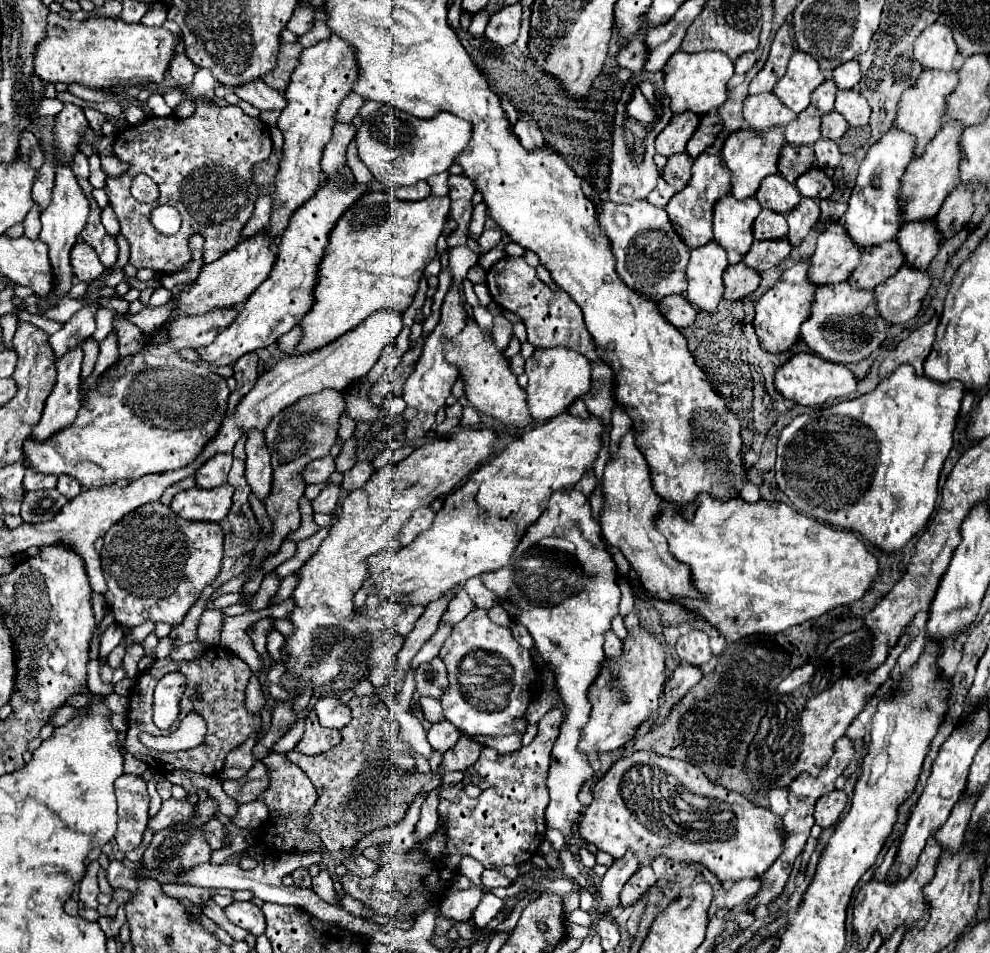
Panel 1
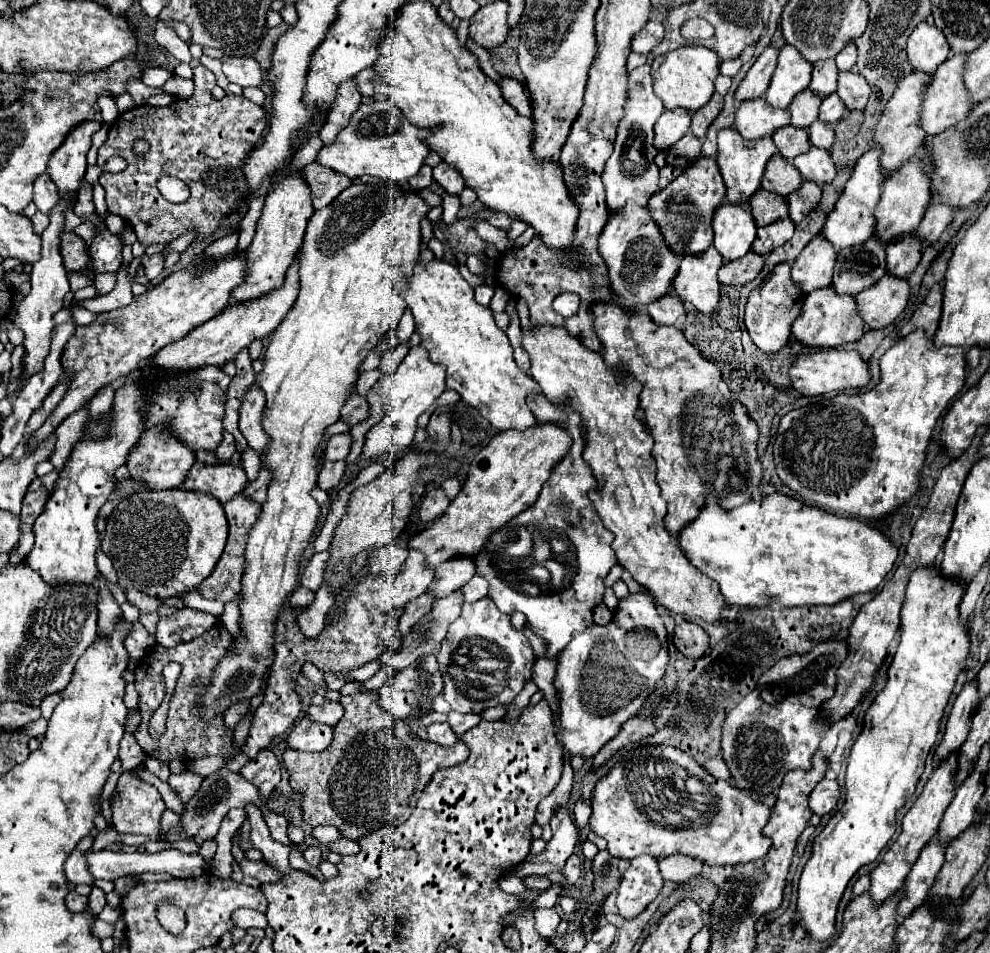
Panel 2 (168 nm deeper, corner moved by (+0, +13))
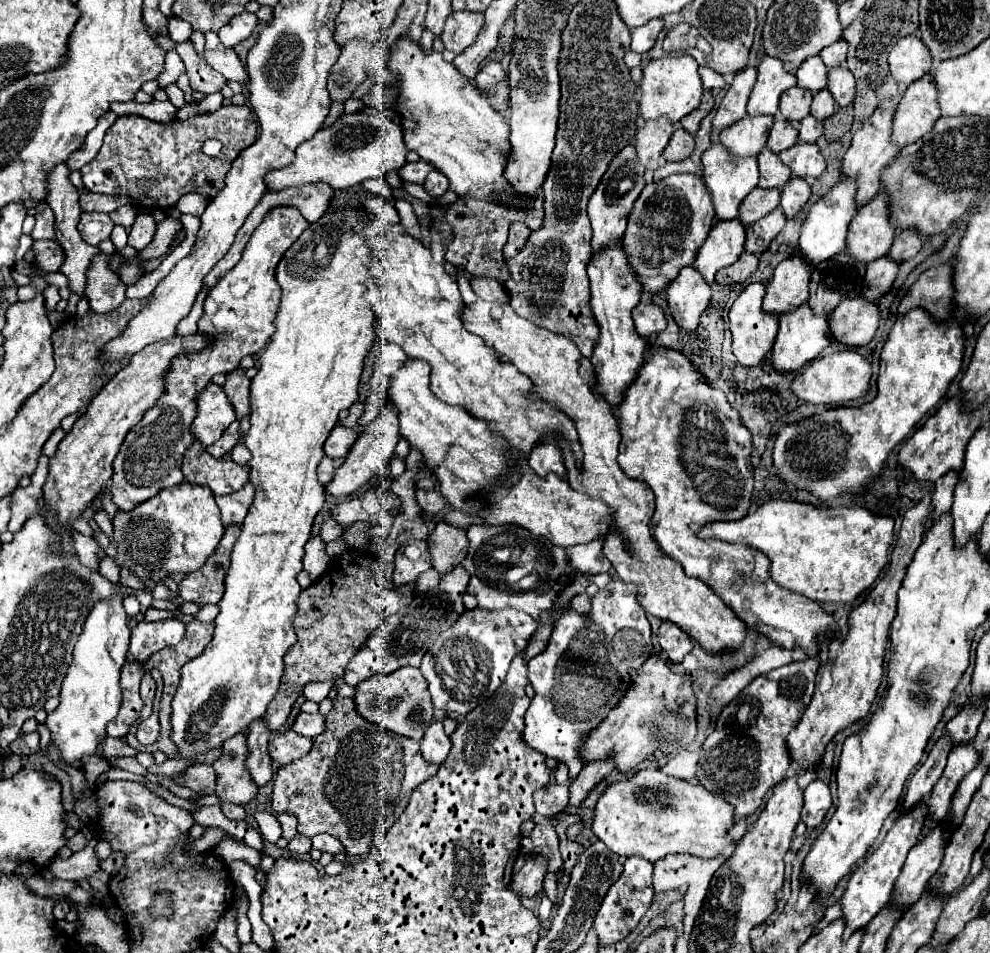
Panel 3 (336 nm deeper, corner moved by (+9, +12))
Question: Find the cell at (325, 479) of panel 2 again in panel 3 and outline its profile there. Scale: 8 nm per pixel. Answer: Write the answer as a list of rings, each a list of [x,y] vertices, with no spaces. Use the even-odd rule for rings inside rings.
[[[325,456],[325,458],[319,462],[319,468],[317,468],[317,478],[319,478],[319,482],[321,482],[323,486],[327,486],[329,480],[333,478],[335,470],[337,470],[341,464],[343,464],[341,458],[329,458],[329,456]]]

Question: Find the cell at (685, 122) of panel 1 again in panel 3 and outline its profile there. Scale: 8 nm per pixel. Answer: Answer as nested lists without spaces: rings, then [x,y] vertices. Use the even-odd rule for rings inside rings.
[[[659,118],[659,120],[645,122],[645,126],[637,132],[635,152],[637,152],[639,162],[647,170],[657,170],[659,168],[661,154],[663,154],[667,142],[669,142],[673,130],[675,130],[675,126],[669,120]]]

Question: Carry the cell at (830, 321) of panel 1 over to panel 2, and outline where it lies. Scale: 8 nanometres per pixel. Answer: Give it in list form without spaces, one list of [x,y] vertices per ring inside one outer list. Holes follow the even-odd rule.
[[[832,285],[806,295],[802,313],[792,323],[792,337],[808,347],[822,347],[822,349],[842,347],[842,345],[858,341],[862,335],[864,335],[864,323],[858,315],[856,297],[854,295],[838,295]]]

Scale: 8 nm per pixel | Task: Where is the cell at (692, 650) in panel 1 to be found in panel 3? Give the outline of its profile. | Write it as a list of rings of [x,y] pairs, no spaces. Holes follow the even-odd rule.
[[[663,622],[657,640],[671,662],[681,662],[685,654],[693,650],[693,640],[673,622]]]

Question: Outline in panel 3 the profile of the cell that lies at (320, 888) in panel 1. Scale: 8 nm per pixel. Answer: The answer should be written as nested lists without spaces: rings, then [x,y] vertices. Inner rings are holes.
[[[297,834],[295,838],[289,840],[289,846],[287,846],[287,848],[289,848],[293,854],[305,854],[305,852],[311,850],[311,840],[309,840],[307,836]]]

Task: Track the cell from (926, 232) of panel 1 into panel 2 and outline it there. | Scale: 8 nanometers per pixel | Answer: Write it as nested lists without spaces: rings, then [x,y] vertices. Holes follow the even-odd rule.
[[[910,233],[904,235],[902,239],[894,239],[886,245],[886,265],[888,265],[888,273],[898,275],[898,277],[908,277],[916,265],[922,259],[922,241]]]

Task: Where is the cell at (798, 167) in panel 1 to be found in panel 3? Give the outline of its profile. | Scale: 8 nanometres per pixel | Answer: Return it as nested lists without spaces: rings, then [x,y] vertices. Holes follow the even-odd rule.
[[[781,114],[775,116],[775,122],[769,130],[769,140],[767,140],[767,148],[773,150],[775,154],[795,146],[799,142],[799,136],[797,136],[797,128],[793,122],[785,120]]]

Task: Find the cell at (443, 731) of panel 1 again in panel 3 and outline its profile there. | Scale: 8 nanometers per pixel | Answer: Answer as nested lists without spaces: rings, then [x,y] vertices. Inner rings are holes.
[[[433,722],[425,730],[425,736],[421,740],[423,758],[427,762],[435,764],[435,766],[441,766],[447,760],[449,750],[451,750],[451,742],[449,742],[449,736],[443,730],[443,724],[441,722]]]

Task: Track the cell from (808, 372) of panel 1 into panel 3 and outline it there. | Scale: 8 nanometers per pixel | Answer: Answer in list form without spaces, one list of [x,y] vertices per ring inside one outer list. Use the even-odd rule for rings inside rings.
[[[843,350],[843,352],[829,354],[825,358],[817,358],[811,364],[807,364],[795,376],[791,388],[795,396],[807,404],[841,406],[849,400],[863,398],[869,390],[869,380],[871,380],[871,364],[857,350]]]

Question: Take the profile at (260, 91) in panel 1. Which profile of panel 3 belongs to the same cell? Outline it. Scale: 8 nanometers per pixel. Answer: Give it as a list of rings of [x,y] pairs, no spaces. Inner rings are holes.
[[[219,44],[215,50],[205,50],[205,60],[209,62],[209,66],[213,70],[223,74],[227,80],[235,80],[241,84],[245,84],[249,80],[247,70],[243,68],[243,64],[233,48]]]

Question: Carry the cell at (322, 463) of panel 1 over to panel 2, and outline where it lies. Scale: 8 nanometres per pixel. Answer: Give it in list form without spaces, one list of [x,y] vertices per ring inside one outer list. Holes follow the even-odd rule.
[[[342,433],[342,435],[334,435],[324,449],[324,459],[326,461],[338,461],[338,459],[346,459],[348,451],[352,445],[352,437],[350,433]]]

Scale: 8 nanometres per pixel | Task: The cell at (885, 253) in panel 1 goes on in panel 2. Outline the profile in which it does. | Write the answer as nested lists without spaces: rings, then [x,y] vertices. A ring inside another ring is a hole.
[[[874,235],[866,243],[846,247],[838,253],[834,267],[834,289],[838,293],[858,295],[872,287],[886,273],[886,247]]]

